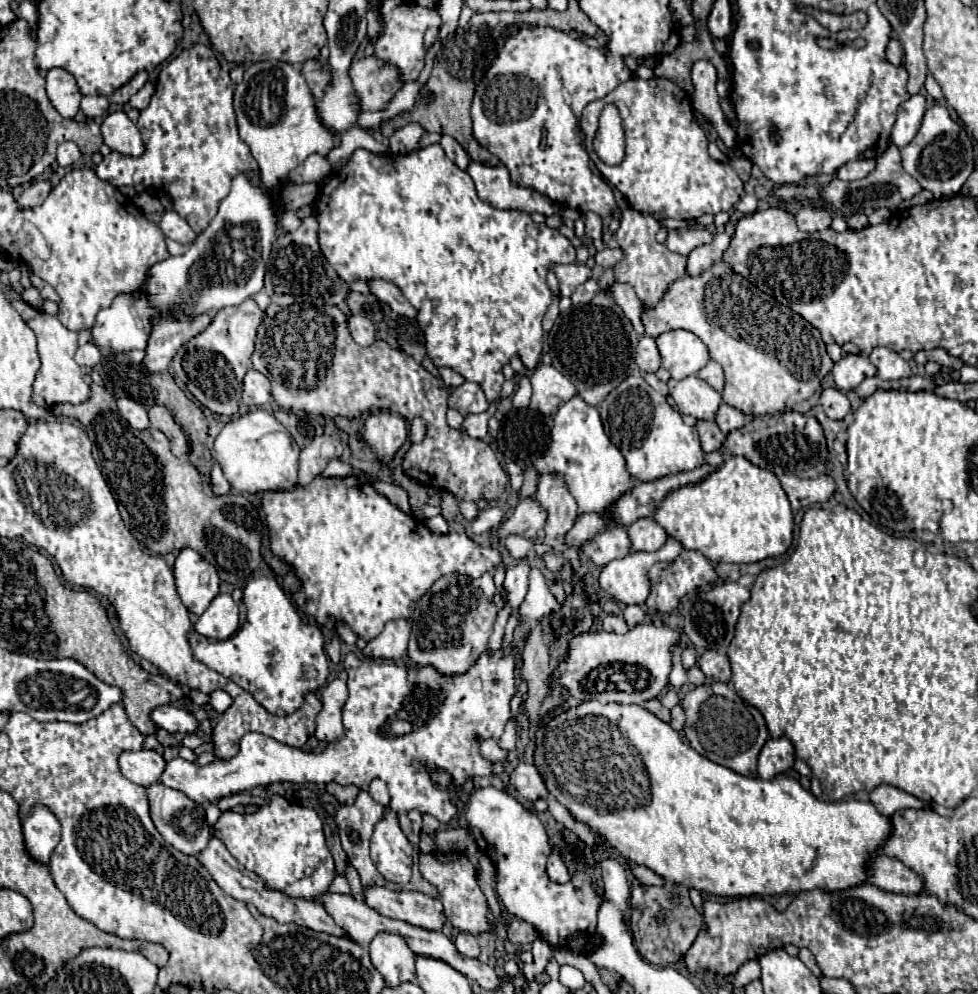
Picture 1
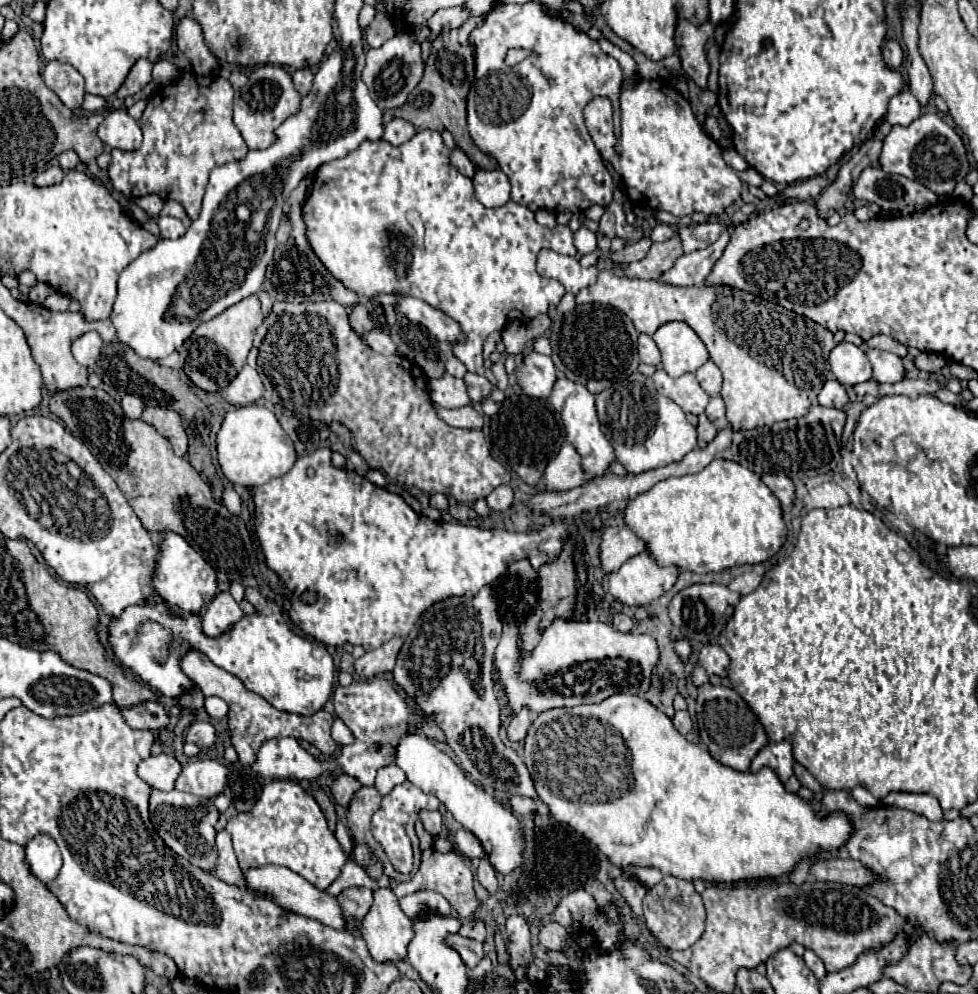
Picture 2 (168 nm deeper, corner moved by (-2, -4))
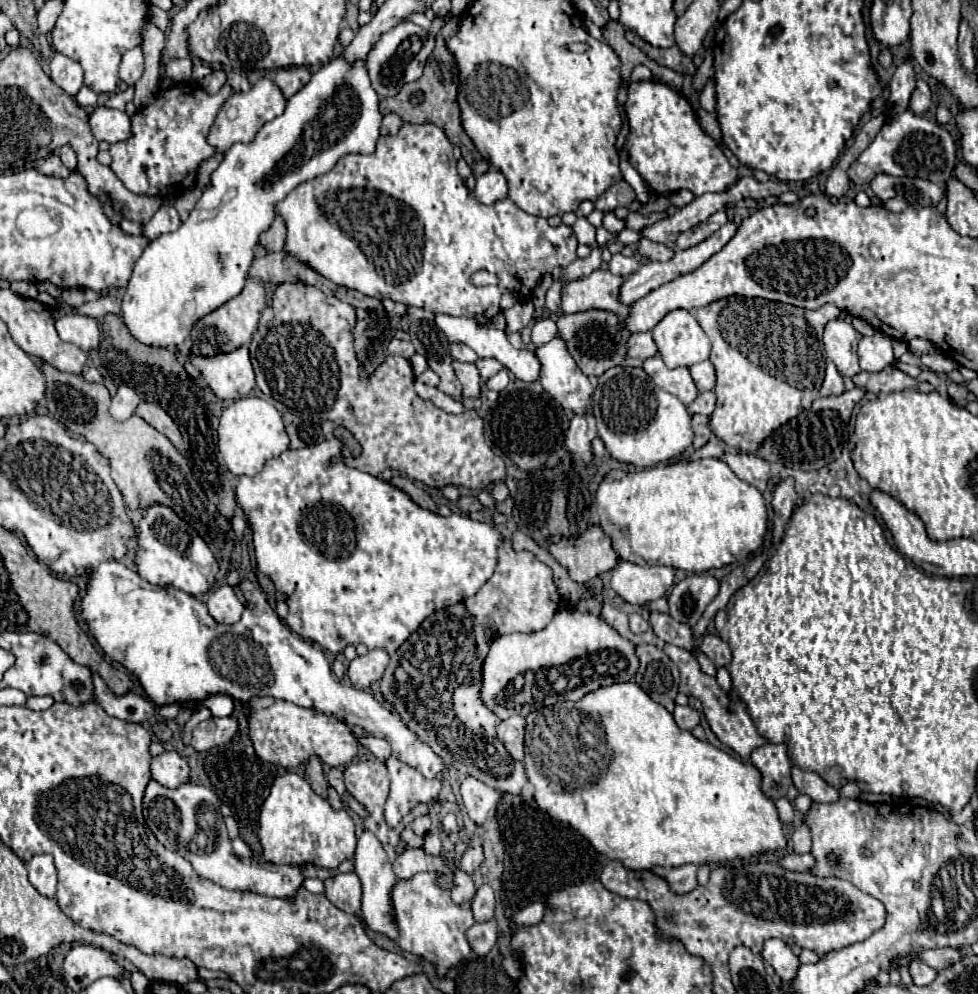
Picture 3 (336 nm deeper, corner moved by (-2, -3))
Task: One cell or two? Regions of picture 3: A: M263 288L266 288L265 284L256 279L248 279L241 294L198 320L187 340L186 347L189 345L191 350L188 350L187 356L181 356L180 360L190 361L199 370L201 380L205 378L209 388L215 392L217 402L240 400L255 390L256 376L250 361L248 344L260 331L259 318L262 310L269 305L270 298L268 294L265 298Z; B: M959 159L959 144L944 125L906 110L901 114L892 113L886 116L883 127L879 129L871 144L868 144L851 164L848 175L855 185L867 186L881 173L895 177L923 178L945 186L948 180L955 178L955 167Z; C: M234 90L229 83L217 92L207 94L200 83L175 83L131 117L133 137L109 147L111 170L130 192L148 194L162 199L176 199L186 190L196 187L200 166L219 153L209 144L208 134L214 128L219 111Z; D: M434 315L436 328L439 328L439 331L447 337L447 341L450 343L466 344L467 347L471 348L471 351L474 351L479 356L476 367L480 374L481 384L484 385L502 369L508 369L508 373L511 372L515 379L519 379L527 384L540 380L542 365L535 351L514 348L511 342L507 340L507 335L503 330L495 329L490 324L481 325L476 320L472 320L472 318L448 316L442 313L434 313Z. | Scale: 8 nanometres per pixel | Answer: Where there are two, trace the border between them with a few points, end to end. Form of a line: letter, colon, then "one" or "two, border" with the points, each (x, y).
A: two, border (247, 347), (241, 346), (225, 354), (217, 354), (213, 357), (201, 357), (188, 353)
B: one
C: one
D: two, border (479, 359), (493, 358), (504, 368)

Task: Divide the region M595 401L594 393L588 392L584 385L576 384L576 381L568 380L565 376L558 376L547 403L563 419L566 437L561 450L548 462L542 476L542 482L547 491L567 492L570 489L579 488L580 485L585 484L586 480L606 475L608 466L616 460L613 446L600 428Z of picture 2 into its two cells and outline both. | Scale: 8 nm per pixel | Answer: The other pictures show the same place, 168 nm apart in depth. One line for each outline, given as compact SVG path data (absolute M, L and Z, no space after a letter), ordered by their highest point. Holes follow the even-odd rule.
M558 376L554 388L551 390L551 396L547 400L549 406L558 412L563 419L564 431L566 432L565 441L575 446L584 472L588 474L588 480L606 475L608 466L616 460L613 446L600 428L595 401L594 393L588 392L584 385L576 384L576 381L568 380L565 376Z
M565 441L559 453L547 464L542 482L550 492L567 492L588 480L575 446Z

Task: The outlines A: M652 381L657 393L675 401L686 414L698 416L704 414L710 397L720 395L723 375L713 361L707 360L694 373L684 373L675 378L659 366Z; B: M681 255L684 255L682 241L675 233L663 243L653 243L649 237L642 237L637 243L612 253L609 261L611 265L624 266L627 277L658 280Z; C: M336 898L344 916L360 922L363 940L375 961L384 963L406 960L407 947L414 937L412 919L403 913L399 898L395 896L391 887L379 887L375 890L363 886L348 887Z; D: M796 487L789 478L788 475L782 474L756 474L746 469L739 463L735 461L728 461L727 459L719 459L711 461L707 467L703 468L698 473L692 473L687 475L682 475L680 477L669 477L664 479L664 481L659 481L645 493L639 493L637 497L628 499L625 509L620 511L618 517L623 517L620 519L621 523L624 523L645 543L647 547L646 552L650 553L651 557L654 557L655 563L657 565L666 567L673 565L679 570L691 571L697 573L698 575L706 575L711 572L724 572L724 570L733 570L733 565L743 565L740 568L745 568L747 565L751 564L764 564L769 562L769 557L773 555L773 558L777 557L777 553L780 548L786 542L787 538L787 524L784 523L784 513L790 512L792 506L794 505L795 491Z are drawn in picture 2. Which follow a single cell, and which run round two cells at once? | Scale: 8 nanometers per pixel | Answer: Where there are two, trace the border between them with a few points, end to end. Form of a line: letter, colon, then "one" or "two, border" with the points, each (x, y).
A: two, border (694, 373), (698, 384), (709, 398)
B: two, border (652, 242), (647, 252), (641, 258), (624, 266)
C: two, border (373, 890), (372, 902), (360, 922)
D: two, border (759, 475), (772, 494), (784, 512)

